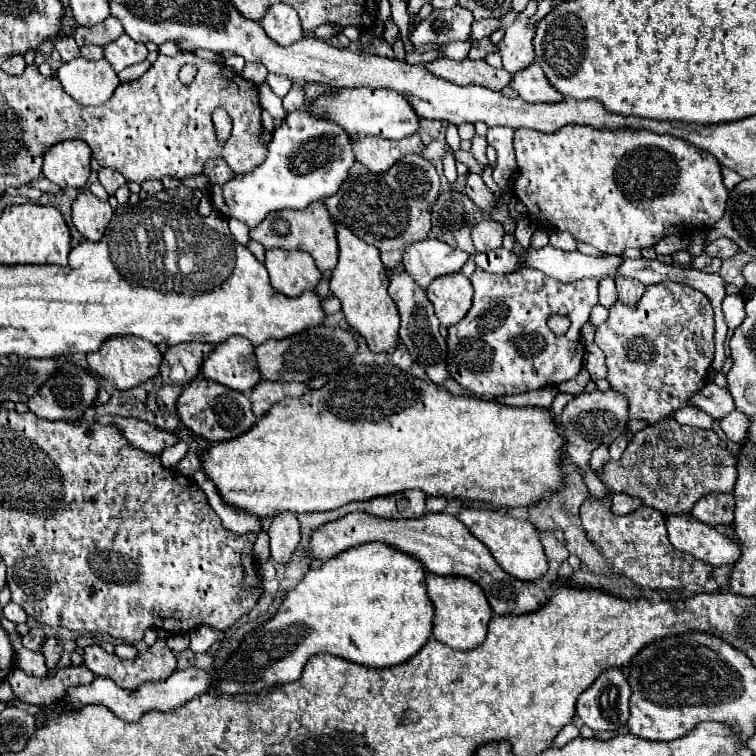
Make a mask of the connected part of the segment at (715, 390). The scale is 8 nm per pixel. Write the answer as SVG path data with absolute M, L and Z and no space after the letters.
M714 383L704 385L702 393L694 393L690 397L688 405L696 407L696 409L702 409L712 419L720 419L720 417L728 415L734 409L734 401L730 397L730 391L728 389L720 389Z

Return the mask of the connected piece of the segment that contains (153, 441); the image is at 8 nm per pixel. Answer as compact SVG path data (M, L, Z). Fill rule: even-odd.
M114 417L112 423L114 423L114 427L118 427L118 431L122 433L122 437L128 443L132 443L134 447L138 447L146 453L160 455L166 447L172 447L178 441L178 437L174 437L172 433L156 429L154 425L150 425L146 421Z

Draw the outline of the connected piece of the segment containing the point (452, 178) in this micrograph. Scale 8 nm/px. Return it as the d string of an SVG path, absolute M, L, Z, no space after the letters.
M448 153L443 157L444 174L446 178L451 182L455 182L457 179L456 161L454 157Z

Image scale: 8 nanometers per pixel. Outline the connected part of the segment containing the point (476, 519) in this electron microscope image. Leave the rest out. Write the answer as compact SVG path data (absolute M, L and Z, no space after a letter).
M462 505L458 519L470 529L470 533L478 541L482 541L490 549L496 563L508 575L512 575L520 581L534 581L534 579L540 579L548 571L548 561L546 561L544 549L536 537L536 527L530 521L514 519L510 515L502 515L502 513L490 511L490 509L474 509L468 505Z

